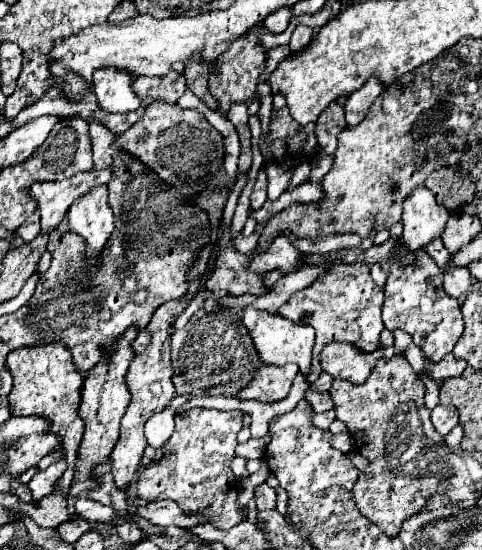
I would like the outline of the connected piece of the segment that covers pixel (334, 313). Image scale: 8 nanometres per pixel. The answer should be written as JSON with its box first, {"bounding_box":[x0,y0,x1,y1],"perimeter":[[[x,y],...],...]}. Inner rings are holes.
{"bounding_box":[276,264,384,384],"perimeter":[[[338,264],[332,270],[324,272],[324,276],[318,276],[314,284],[300,290],[298,294],[292,294],[286,304],[278,308],[276,314],[282,318],[294,316],[294,322],[304,322],[314,326],[316,332],[315,344],[312,350],[310,374],[307,380],[312,384],[322,372],[320,365],[320,353],[322,348],[330,342],[348,342],[356,346],[360,352],[374,352],[382,348],[380,344],[380,332],[384,330],[382,322],[382,302],[384,294],[382,288],[370,278],[370,266],[366,264]]]}

